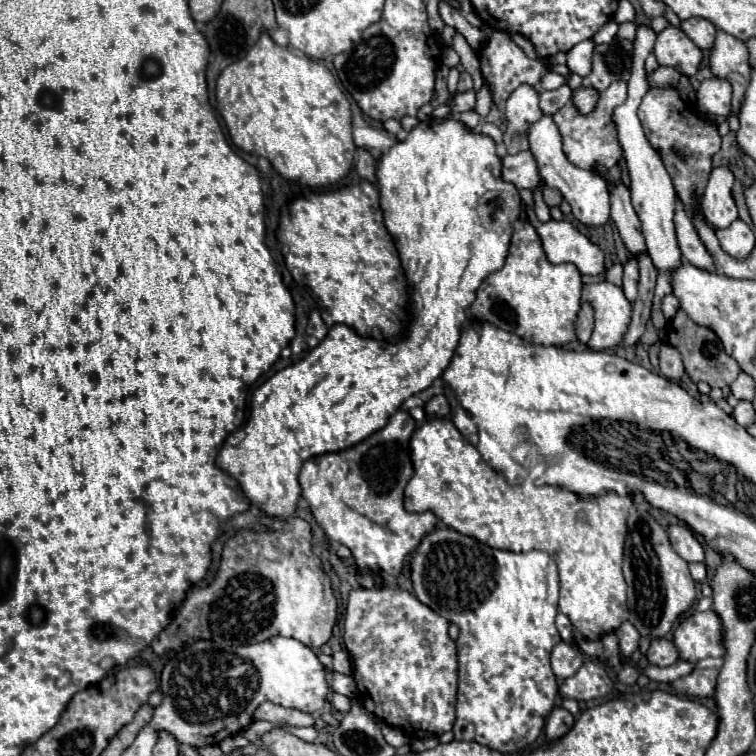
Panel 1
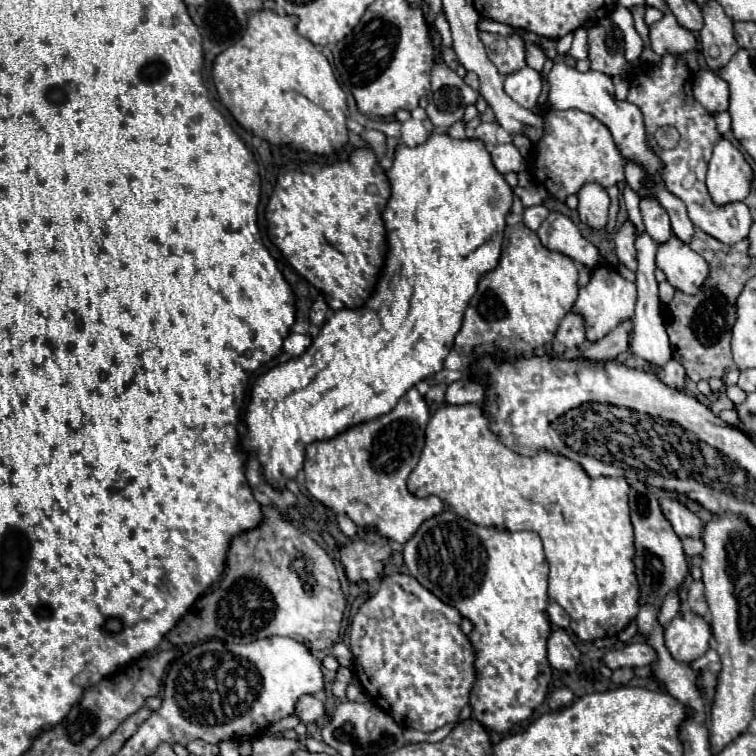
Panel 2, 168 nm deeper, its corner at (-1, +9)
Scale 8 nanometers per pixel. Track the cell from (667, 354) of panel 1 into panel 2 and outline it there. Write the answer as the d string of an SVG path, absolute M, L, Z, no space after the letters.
M671 358L665 366L663 366L663 382L667 382L669 386L677 388L677 390L683 390L685 388L685 368L675 360Z

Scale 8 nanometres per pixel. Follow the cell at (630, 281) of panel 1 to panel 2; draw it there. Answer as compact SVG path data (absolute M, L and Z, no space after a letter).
M627 222L617 234L615 234L615 252L617 252L617 258L623 266L627 266L631 272L637 270L637 260L635 260L635 246L633 246L633 240L635 240L635 226L631 222Z

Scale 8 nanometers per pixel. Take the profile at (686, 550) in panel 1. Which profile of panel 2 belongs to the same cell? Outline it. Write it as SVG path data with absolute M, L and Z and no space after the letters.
M663 498L661 510L663 510L665 518L671 522L671 526L679 538L701 538L703 522L691 510L687 510L681 502Z

